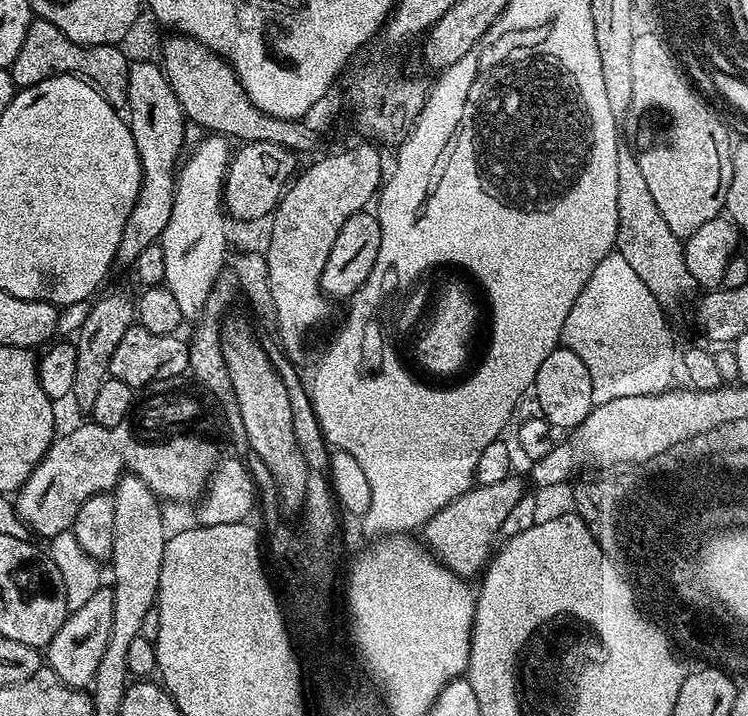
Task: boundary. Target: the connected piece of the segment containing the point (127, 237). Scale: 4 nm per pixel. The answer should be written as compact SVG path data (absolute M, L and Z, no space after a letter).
M152 60L138 61L129 67L126 119L128 128L132 131L134 146L140 155L140 193L122 230L124 248L118 248L116 252L142 254L146 246L161 239L162 226L170 221L178 175L176 159L184 148L184 110L159 63Z

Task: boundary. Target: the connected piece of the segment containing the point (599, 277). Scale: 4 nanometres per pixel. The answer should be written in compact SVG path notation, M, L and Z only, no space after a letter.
M613 250L598 262L582 294L570 306L562 333L563 347L574 350L590 370L593 405L614 398L649 396L673 387L672 371L678 368L678 352L672 349L672 332L664 316L646 282L634 274L620 252Z

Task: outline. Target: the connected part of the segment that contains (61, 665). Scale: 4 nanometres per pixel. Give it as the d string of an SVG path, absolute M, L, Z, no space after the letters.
M101 586L86 606L77 612L69 612L58 634L54 634L54 638L47 646L47 667L53 668L58 678L69 684L71 688L87 689L96 679L98 662L102 662L106 642L110 642L110 630L114 618L112 591L111 587Z

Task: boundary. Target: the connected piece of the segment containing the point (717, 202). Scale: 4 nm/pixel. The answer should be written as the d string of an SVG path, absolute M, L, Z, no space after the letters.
M651 35L647 46L634 46L630 50L630 78L634 78L634 90L630 94L627 115L636 119L636 141L631 141L630 147L636 154L638 167L642 169L642 178L646 178L650 195L658 206L658 214L666 218L666 226L670 226L676 236L686 238L694 234L698 226L703 226L705 222L710 222L710 218L725 211L724 193L730 190L732 154L727 126L720 121L719 115L710 114L691 103L683 81L672 74L667 52L664 52L663 44L656 37Z

